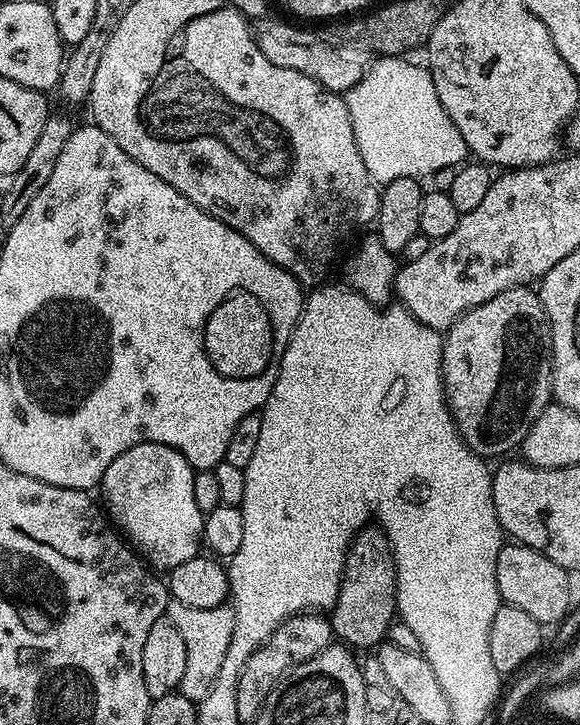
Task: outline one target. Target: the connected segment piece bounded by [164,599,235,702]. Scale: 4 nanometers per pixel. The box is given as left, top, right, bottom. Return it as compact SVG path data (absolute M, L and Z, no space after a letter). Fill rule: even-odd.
M173 599L168 604L164 612L165 617L178 630L186 647L186 671L182 674L178 692L187 700L199 702L209 692L213 681L217 678L218 670L221 669L229 646L230 634L233 633L235 616L226 606L204 611Z

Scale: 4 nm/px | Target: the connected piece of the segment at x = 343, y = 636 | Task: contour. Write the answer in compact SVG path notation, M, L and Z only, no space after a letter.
M365 526L353 535L344 555L338 598L330 609L335 639L353 649L375 649L387 637L396 615L396 559L392 543L384 535L383 528Z

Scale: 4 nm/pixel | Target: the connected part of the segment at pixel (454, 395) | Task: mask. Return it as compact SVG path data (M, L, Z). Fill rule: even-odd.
M531 287L511 288L502 294L498 294L489 300L481 300L469 312L464 312L442 336L442 347L440 349L440 379L446 397L448 411L452 417L452 422L460 433L460 439L464 441L464 446L471 452L475 452L481 458L488 456L500 456L503 452L519 449L520 443L526 438L532 423L538 418L538 414L543 408L547 408L553 399L552 382L550 379L550 329L548 318L544 314L544 308L540 304L539 295Z

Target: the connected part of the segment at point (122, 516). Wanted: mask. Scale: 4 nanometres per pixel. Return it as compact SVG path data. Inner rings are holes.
M165 444L130 446L130 450L118 454L118 458L114 458L114 462L110 462L110 466L106 466L106 474L102 481L103 507L106 509L111 523L131 541L135 551L153 569L177 568L182 566L182 562L194 558L201 551L205 513L200 512L194 502L195 477L196 472L190 466L190 462L186 462L184 455Z

